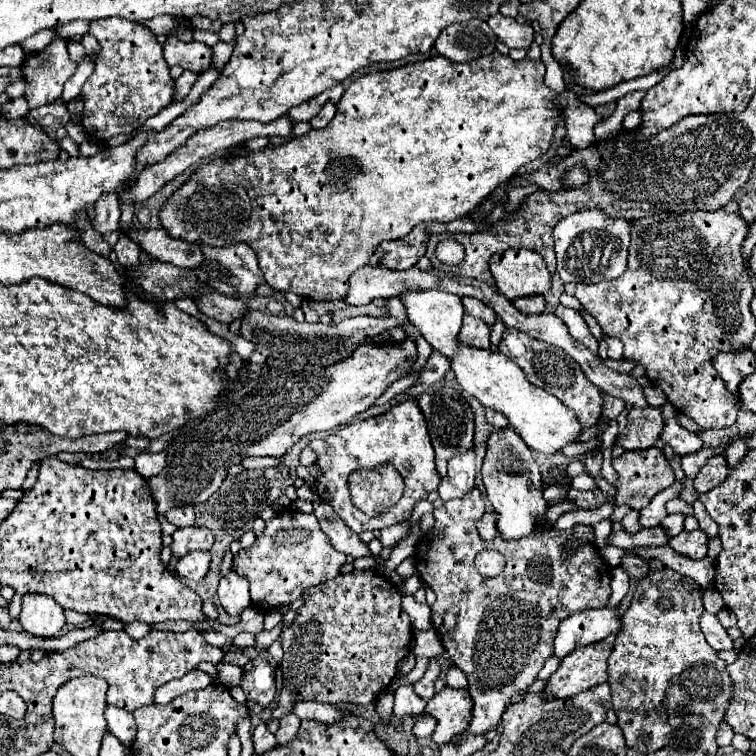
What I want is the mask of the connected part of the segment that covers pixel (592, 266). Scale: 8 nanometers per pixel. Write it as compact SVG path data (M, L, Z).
M579 210L563 218L553 230L557 274L567 282L597 284L603 280L615 280L627 270L627 256L631 244L631 222L625 218L613 218L603 210Z

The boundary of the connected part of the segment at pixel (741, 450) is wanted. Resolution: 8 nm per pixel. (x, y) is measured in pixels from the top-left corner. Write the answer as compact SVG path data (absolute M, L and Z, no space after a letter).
M737 440L737 442L733 442L733 444L727 448L727 452L725 452L725 458L727 458L729 468L735 468L735 466L745 458L745 454L747 454L747 440Z

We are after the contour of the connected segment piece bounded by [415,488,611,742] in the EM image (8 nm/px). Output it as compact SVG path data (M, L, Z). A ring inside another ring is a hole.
M477 488L459 500L445 502L433 512L435 526L419 540L415 552L421 580L437 594L437 602L431 608L431 624L439 632L449 658L465 672L469 680L469 694L475 702L469 730L453 738L453 742L465 738L467 734L485 734L489 728L497 726L509 700L537 680L545 660L553 654L553 638L561 620L581 608L601 608L611 596L611 568L603 562L597 548L581 548L581 552L565 564L565 560L561 560L561 544L565 544L565 536L569 536L569 532L557 534L555 530L545 530L543 534L531 534L525 540L515 542L505 542L499 536L491 542L483 542L475 528L483 514L485 504ZM481 550L501 550L507 564L499 576L485 578L477 572L473 560Z

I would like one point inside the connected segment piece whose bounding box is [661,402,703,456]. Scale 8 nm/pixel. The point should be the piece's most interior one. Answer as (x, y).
(683, 442)

